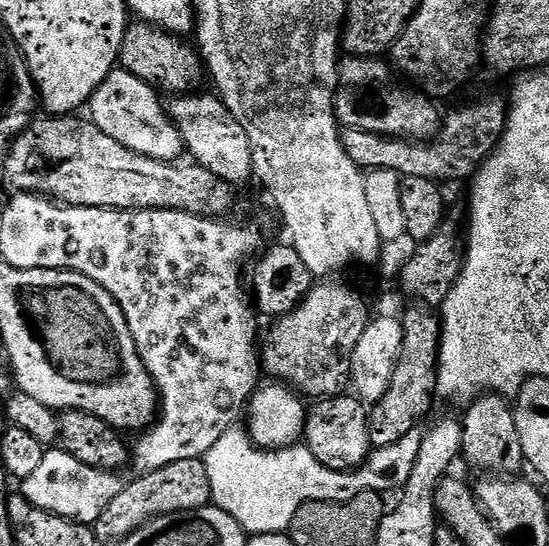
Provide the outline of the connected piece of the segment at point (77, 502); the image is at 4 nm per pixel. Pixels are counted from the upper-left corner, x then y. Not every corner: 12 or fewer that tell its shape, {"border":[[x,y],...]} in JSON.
{"border":[[59,448],[22,479],[37,508],[93,524],[125,485]]}

